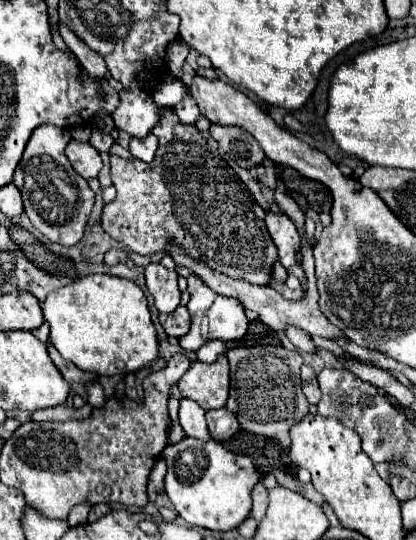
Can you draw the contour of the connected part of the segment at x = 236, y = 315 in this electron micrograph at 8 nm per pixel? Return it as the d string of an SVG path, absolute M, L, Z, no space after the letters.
M197 275L187 277L187 291L191 293L191 301L187 305L189 315L191 315L191 329L187 335L179 337L179 345L185 351L197 351L203 343L211 341L211 339L219 339L219 341L239 341L247 335L249 329L249 317L245 315L245 307L241 305L241 301L233 299L233 297L225 297L215 293L211 287L207 287Z

